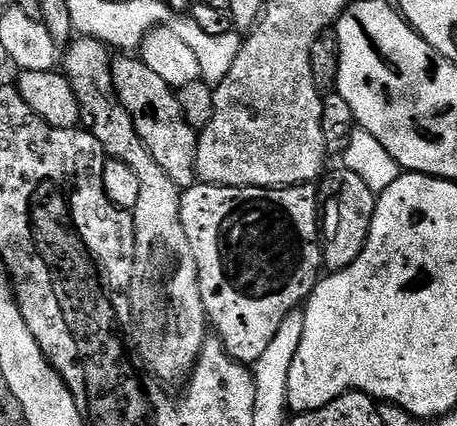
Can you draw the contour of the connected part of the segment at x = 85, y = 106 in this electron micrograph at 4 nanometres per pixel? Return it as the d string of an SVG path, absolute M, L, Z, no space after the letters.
M79 36L66 47L66 50L63 72L70 80L74 94L77 96L82 125L102 144L104 153L110 159L119 159L129 165L140 181L140 198L131 211L134 216L135 275L132 276L131 284L125 291L125 298L131 301L131 314L135 317L135 346L139 349L138 361L159 382L182 383L194 370L195 362L203 351L203 343L209 337L209 323L205 304L201 300L197 260L193 260L193 248L189 248L189 236L185 236L185 228L181 224L180 188L177 184L173 184L173 180L169 180L169 176L165 176L161 164L157 164L152 154L145 148L144 142L137 135L132 117L125 112L124 106L120 103L111 75L113 54L106 43L97 38Z

